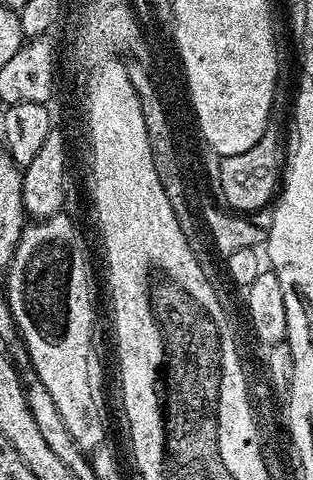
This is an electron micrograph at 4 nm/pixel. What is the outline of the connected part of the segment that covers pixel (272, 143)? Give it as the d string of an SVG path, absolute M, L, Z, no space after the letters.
M271 124L267 126L264 136L260 136L260 140L248 148L248 152L236 152L236 156L222 158L217 163L220 176L216 179L216 186L222 189L221 201L231 211L254 212L250 210L262 210L275 201L288 161L288 142L284 139L284 130L276 130Z

